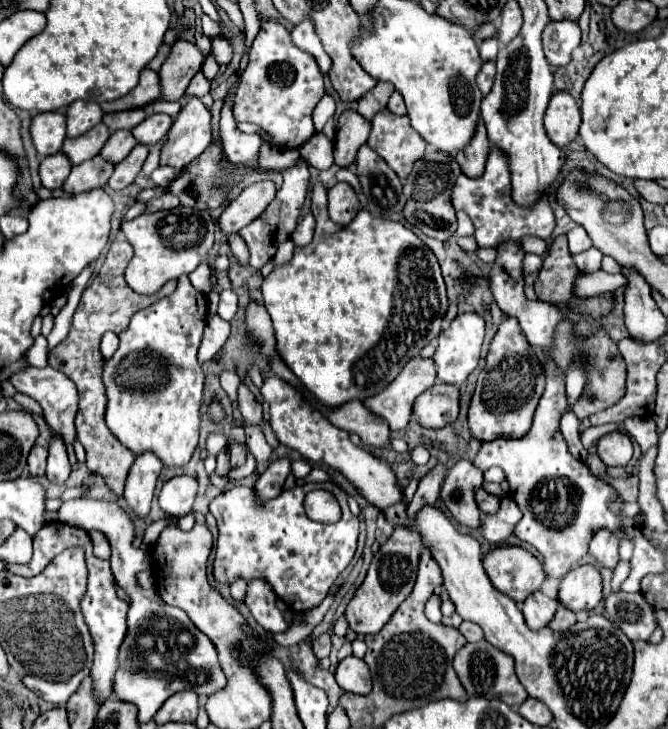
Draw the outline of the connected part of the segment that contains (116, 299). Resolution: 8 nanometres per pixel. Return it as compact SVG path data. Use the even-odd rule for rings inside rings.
M121 240L121 242L111 244L107 258L103 262L103 268L99 270L99 276L93 278L93 282L85 288L85 292L81 296L81 302L73 314L69 336L49 352L49 366L67 374L67 378L71 378L79 390L79 414L75 420L75 426L77 426L79 442L83 444L83 448L87 452L87 468L93 474L103 476L107 488L115 496L123 496L125 480L127 480L127 474L131 470L131 464L135 462L135 456L131 456L131 452L127 452L127 448L119 440L115 440L115 436L107 430L105 420L103 420L107 398L105 398L105 386L101 382L103 356L99 352L99 342L107 330L111 330L115 334L125 330L131 316L137 310L147 308L149 304L153 304L161 296L163 298L169 296L177 286L177 280L169 280L155 296L135 294L123 280L123 272L125 272L125 266L129 264L131 256L133 256L133 248L129 242Z

